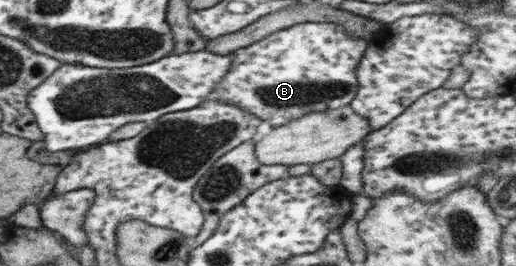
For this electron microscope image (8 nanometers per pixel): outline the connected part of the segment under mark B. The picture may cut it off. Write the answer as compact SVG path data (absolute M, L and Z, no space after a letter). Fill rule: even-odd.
M305 22L301 24L295 24L285 29L276 31L276 33L267 35L261 40L258 40L247 47L242 47L236 49L234 52L229 53L231 56L230 66L228 70L224 73L224 77L212 87L213 93L217 93L217 97L213 97L215 101L222 101L223 103L228 103L229 105L234 105L255 117L258 117L261 121L266 121L267 125L270 127L277 127L283 123L289 123L290 120L299 119L302 115L306 113L313 113L314 111L323 111L324 109L337 109L338 107L343 107L348 105L348 103L353 99L353 96L357 91L357 80L356 80L356 67L363 55L364 49L367 47L368 40L357 39L357 37L351 37L344 33L339 24L331 23L313 23Z

